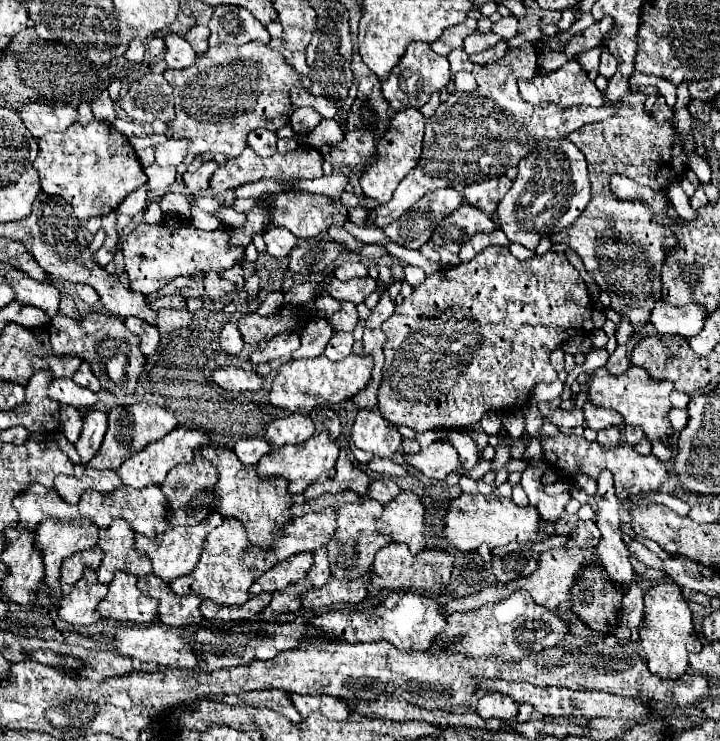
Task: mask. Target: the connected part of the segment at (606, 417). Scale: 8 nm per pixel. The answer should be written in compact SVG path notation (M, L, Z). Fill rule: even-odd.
M590 401L584 403L582 411L584 411L584 417L586 417L586 425L594 431L600 431L608 425L618 425L618 427L624 425L622 415L618 415L616 411L606 411L602 407L594 407Z

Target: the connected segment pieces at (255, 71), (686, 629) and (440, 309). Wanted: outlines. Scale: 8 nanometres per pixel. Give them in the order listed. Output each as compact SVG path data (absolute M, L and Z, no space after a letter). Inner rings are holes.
M250 41L240 47L226 45L226 43L216 49L210 47L206 55L196 57L196 63L192 67L182 69L182 71L168 69L164 73L164 77L172 85L174 97L176 97L176 117L170 123L172 133L176 139L190 141L190 147L188 147L188 153L184 159L186 165L190 165L194 161L194 157L198 157L202 153L214 153L214 155L222 153L228 159L238 157L242 153L242 149L246 147L248 135L254 129L266 127L270 131L276 131L282 125L286 125L292 115L290 89L302 87L300 75L294 71L294 67L290 67L286 63L286 59L282 59L282 55L278 55L278 51L272 51L268 45L258 43L258 41Z
M658 585L644 595L644 627L640 629L640 639L650 673L662 679L678 679L688 671L688 655L698 653L702 649L702 641L694 635L692 613L678 585Z
M488 247L472 261L440 269L426 277L408 299L396 303L394 315L382 325L382 331L388 335L384 355L390 355L390 351L394 355L410 355L410 351L430 351L434 355L438 351L446 359L458 359L458 363L446 363L442 359L442 367L454 367L454 383L442 387L442 391L434 391L430 399L406 399L406 395L398 395L398 383L390 387L390 379L382 379L378 389L380 415L392 425L406 425L422 433L428 429L468 429L492 409L524 405L536 383L552 381L558 375L550 365L550 347L560 347L566 339L590 333L594 327L592 311L592 297L564 253L548 251L518 261L508 247ZM462 355L470 355L470 363Z

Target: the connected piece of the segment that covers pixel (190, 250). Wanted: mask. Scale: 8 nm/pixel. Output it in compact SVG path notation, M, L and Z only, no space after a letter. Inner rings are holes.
M180 219L178 231L170 233L164 223L146 225L140 223L122 243L122 255L126 273L130 279L130 289L142 295L156 293L166 283L170 283L178 275L192 275L194 271L226 271L244 259L242 247L230 247L228 233L216 229L212 233L204 233L196 229L190 221Z

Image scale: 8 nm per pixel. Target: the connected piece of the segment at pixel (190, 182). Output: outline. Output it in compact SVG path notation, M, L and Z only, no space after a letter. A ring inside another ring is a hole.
M208 161L208 163L204 163L198 171L194 171L194 173L184 173L182 175L182 179L184 179L184 185L192 191L192 193L202 193L202 191L206 191L208 189L208 179L210 179L210 175L216 171L216 163L214 161Z

